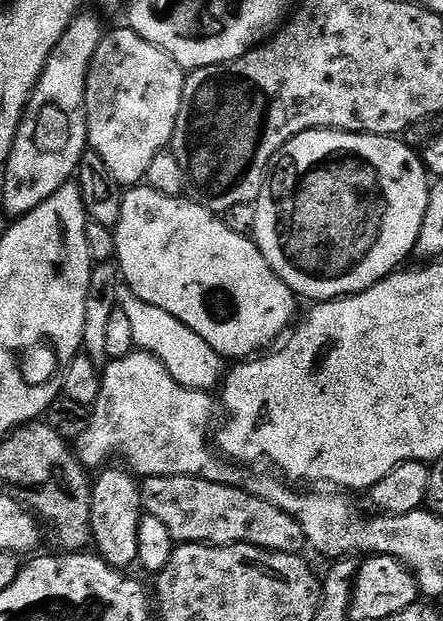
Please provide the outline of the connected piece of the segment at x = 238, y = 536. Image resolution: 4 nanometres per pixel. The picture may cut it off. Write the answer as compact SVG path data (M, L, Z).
M144 477L139 494L144 514L161 519L177 543L252 545L274 553L297 554L308 548L305 531L301 531L292 517L242 487L222 485L200 477Z

